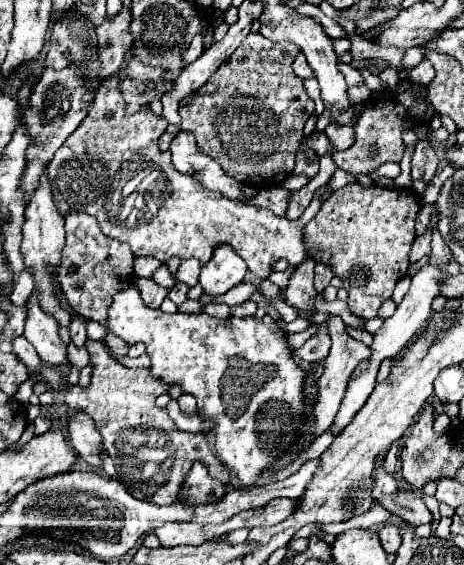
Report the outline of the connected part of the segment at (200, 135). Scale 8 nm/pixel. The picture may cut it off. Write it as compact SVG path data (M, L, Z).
M259 31L249 33L213 73L213 79L179 103L181 127L195 135L203 153L217 159L223 171L243 185L273 187L293 171L303 125L315 111L303 79L291 69L299 53L295 43L273 43Z

